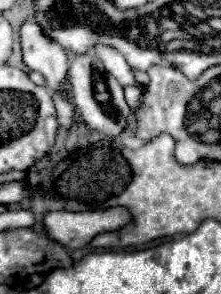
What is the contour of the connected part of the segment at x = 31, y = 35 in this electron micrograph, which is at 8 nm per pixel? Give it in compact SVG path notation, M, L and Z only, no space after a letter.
M32 18L22 22L20 42L24 64L30 70L40 72L46 78L48 88L60 90L64 94L64 78L70 64L66 50L56 40L46 36L42 26Z

